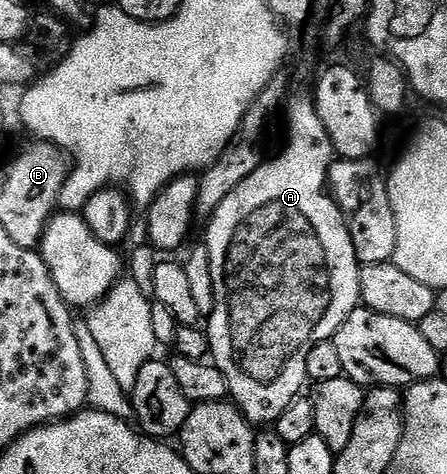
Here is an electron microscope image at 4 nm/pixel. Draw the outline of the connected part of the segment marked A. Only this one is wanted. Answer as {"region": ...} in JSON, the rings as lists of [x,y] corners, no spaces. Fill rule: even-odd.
{"region":[[[289,95],[286,100],[286,109],[288,108],[288,141],[284,144],[284,149],[277,154],[276,157],[265,159],[258,170],[254,170],[254,174],[250,174],[250,178],[246,178],[246,182],[242,182],[242,186],[238,186],[238,190],[234,190],[234,194],[229,194],[221,204],[216,207],[216,213],[207,221],[208,224],[208,239],[206,245],[209,250],[210,258],[210,274],[213,275],[213,310],[211,315],[206,320],[206,331],[208,334],[208,347],[210,349],[211,363],[216,365],[218,370],[222,370],[222,374],[228,383],[228,395],[239,408],[242,415],[248,419],[249,424],[253,426],[272,426],[275,425],[278,418],[282,418],[282,410],[286,410],[286,406],[290,406],[290,402],[294,402],[296,397],[305,391],[304,384],[309,383],[308,375],[306,374],[306,358],[310,354],[313,344],[320,344],[324,340],[332,340],[335,337],[336,331],[342,326],[342,322],[346,322],[346,318],[355,308],[361,307],[360,303],[360,270],[361,262],[354,254],[354,242],[348,233],[348,226],[344,218],[344,213],[336,207],[335,203],[330,199],[328,188],[328,170],[334,163],[334,149],[330,142],[330,134],[326,134],[326,126],[322,126],[322,118],[318,118],[318,110],[316,109],[316,101],[311,95],[308,96],[292,96]]]}

